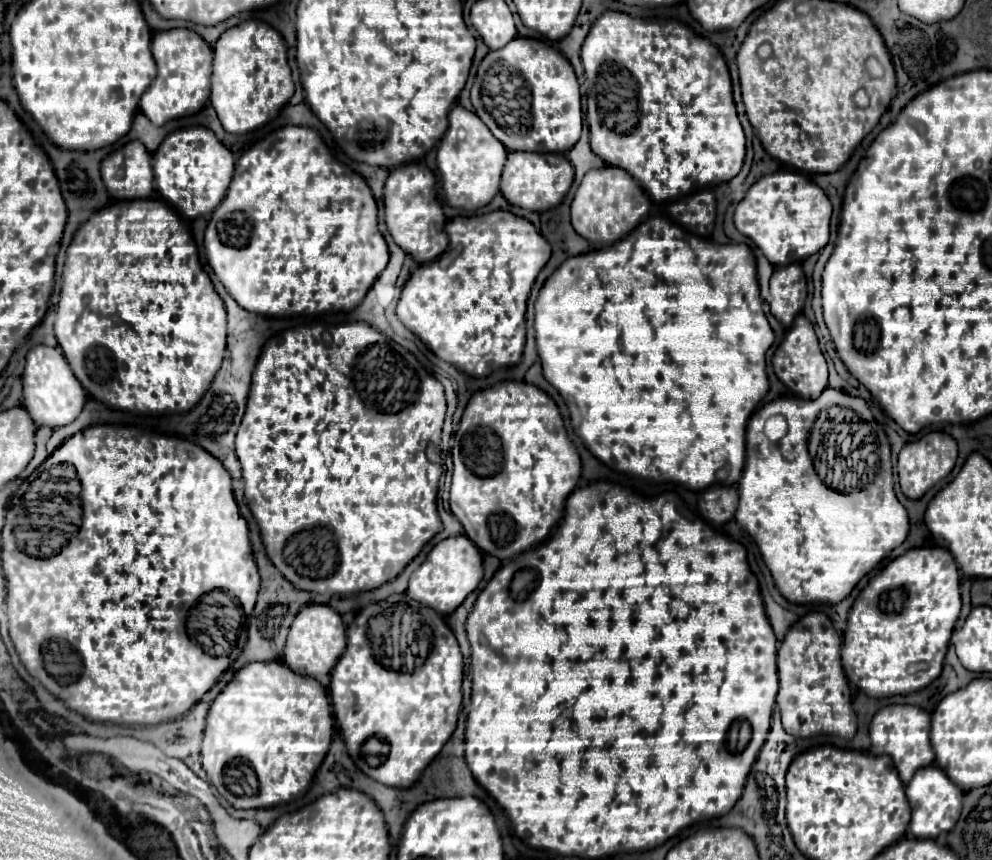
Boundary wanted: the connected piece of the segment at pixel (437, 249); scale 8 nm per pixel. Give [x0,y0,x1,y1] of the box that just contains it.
[384,164,448,264]

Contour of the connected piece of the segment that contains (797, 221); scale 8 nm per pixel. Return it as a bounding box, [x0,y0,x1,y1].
[734,170,832,266]

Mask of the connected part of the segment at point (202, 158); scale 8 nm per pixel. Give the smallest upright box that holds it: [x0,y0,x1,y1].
[152,126,234,218]

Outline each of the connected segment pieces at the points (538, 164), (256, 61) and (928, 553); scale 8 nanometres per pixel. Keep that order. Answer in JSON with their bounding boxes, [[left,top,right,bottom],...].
[[500,152,574,212],[210,20,294,134],[842,548,962,698]]

